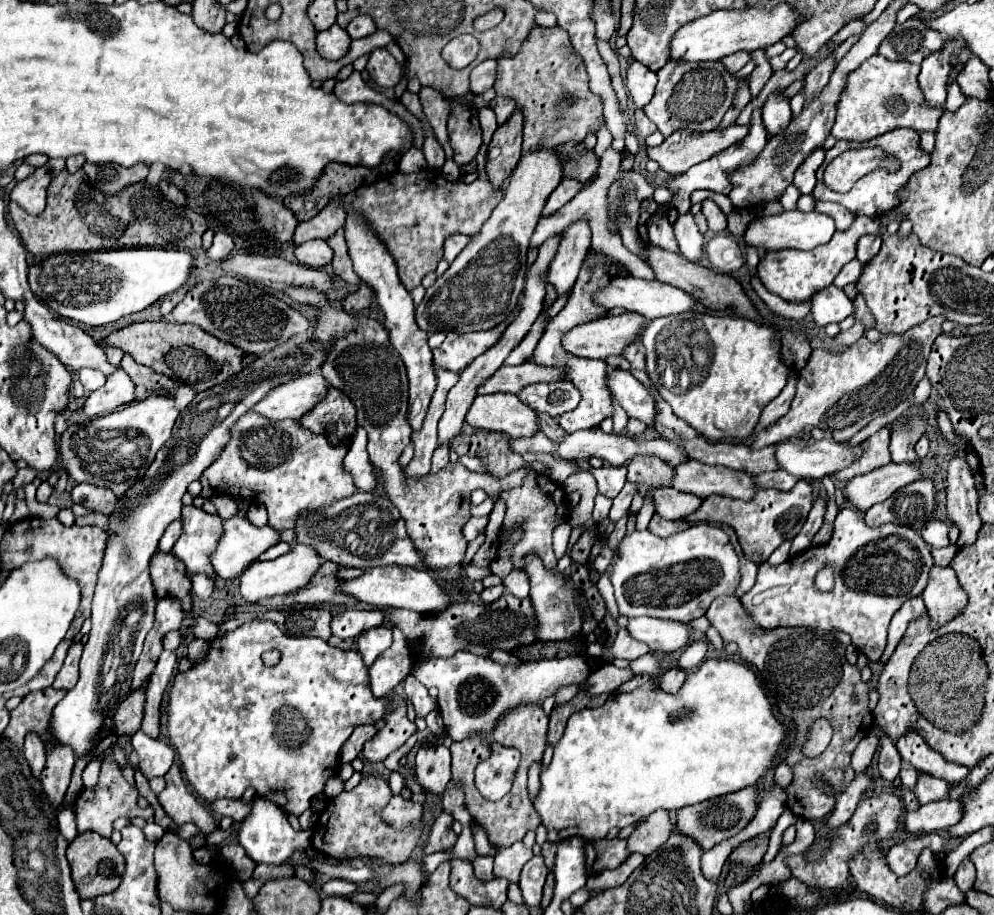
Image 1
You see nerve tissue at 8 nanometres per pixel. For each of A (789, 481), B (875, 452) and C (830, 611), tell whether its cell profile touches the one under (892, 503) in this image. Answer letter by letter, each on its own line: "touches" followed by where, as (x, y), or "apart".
A: apart
B: apart
C: touches (887, 523)

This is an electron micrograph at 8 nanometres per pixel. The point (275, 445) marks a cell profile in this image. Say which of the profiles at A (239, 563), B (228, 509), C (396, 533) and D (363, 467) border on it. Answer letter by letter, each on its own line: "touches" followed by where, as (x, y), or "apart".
A: touches (272, 527)
B: touches (228, 495)
C: touches (320, 507)
D: touches (346, 472)

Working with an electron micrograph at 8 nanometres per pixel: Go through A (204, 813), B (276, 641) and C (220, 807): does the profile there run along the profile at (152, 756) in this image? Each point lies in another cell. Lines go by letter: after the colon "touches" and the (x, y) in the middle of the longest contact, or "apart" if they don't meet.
A: touches (169, 769)
B: touches (173, 748)
C: apart

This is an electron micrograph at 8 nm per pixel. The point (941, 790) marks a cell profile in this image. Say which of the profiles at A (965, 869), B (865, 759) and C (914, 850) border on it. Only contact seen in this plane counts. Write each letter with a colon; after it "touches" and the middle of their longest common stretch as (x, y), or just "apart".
A: apart
B: apart
C: apart

